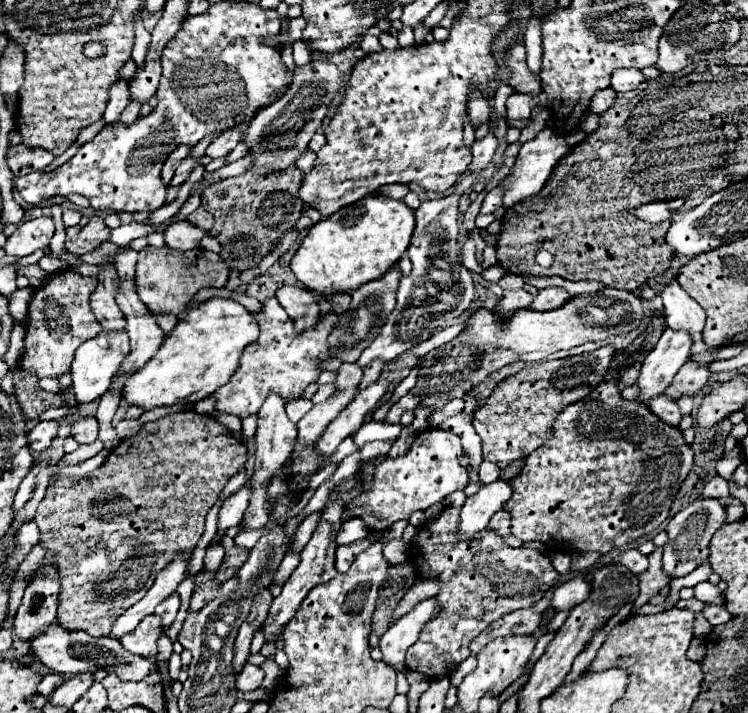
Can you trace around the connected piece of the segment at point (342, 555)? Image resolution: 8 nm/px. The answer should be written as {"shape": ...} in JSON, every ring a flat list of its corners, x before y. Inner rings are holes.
{"shape":[[365,537,365,539,359,539,359,541,355,541,355,543,349,543,349,545,339,545,339,547,337,547,337,563,335,563,337,571,339,571,339,573,345,573,345,571,351,567,351,563,355,561,355,557,357,557,365,547,369,547,371,543,373,543,373,539,371,539,371,537]]}

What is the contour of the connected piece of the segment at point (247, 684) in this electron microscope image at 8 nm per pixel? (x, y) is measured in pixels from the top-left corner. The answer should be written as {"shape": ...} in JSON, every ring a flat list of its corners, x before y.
{"shape":[[245,663,243,671,237,677,237,689,239,691,253,691,261,685,263,681,263,671,251,663]]}

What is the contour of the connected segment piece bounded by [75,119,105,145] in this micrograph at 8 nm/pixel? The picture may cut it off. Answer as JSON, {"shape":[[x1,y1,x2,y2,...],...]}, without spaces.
{"shape":[[99,119,97,123,93,123,93,125,89,125,89,127,85,127,85,129,81,129,81,133,77,135,77,139,75,139,75,143,77,145,83,145,85,141,91,141,101,129,105,127,105,119]]}

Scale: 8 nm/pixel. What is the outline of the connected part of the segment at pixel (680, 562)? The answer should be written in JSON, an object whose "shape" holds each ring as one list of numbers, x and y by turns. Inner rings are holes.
{"shape":[[695,499,685,509,681,509,667,523,669,539,663,545,663,573,673,577,683,577,699,567,709,557,709,543,715,531,725,523,725,507,721,507,719,499]]}

